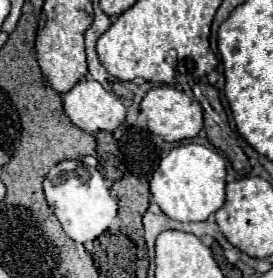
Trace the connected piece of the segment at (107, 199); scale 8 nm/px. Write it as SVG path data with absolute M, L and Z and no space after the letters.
M65 160L53 166L45 176L43 190L65 234L75 242L85 244L89 240L95 240L109 228L113 218L117 216L117 200L111 198L105 178L99 174L97 168L87 168L83 162Z

